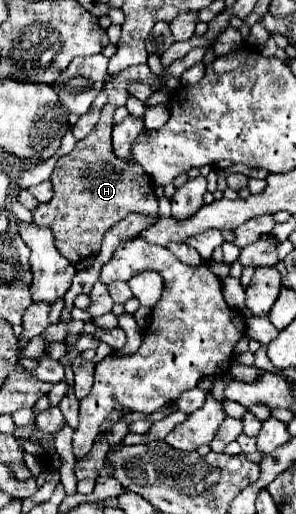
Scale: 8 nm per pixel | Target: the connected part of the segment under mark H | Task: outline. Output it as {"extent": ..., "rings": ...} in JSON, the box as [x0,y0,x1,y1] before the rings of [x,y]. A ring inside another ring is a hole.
{"extent":[33,65,157,263],"rings":[[[147,65],[127,67],[121,75],[109,75],[104,88],[107,103],[101,109],[101,117],[93,131],[77,141],[75,149],[61,157],[53,169],[51,183],[55,195],[49,203],[33,209],[33,221],[37,225],[45,225],[55,235],[55,247],[59,253],[71,263],[79,263],[91,255],[97,255],[101,249],[103,235],[129,213],[141,213],[149,217],[157,217],[157,197],[155,187],[149,175],[141,171],[137,163],[125,163],[117,159],[111,147],[111,129],[113,129],[113,111],[127,102],[127,81],[151,81],[151,69]]]}

